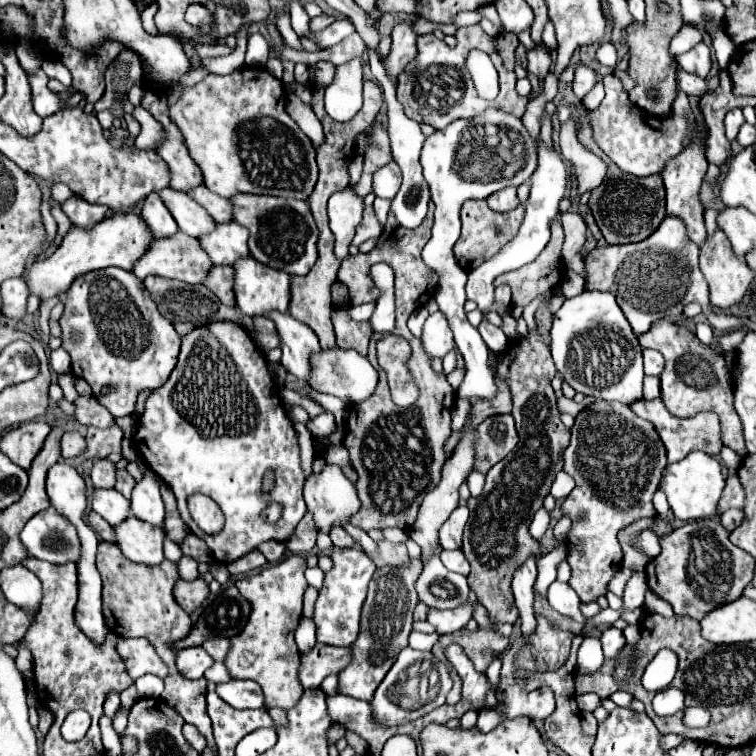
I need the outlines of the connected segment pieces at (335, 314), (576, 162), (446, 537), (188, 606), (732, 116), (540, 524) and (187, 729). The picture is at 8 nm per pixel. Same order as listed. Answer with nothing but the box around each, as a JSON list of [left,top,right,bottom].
[[331,304,373,356],[561,120,607,196],[441,506,469,550],[173,578,209,614],[725,108,745,140],[529,508,551,540],[183,724,205,752]]

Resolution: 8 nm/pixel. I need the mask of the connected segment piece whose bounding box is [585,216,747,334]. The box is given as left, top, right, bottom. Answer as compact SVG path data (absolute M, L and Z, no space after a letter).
M667 216L647 240L627 246L603 246L591 250L585 258L585 266L585 288L611 292L637 334L647 332L655 320L669 316L671 306L685 306L693 300L703 306L709 320L713 320L711 326L717 332L731 332L747 326L745 316L711 316L707 282L699 270L699 246L689 240L683 220L675 216Z

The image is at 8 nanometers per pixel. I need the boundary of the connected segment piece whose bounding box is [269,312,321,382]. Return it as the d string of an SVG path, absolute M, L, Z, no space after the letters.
M271 312L269 318L277 324L281 338L281 364L289 374L307 382L307 376L311 374L311 356L321 352L315 332L311 332L311 328L307 328L303 322L295 320L291 314Z

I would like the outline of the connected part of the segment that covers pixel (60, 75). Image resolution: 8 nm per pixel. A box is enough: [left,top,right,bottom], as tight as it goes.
[43,60,71,88]

